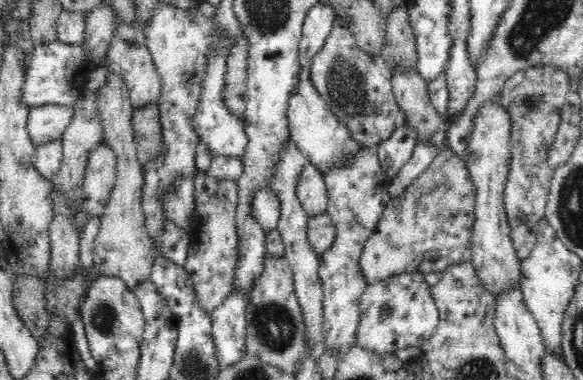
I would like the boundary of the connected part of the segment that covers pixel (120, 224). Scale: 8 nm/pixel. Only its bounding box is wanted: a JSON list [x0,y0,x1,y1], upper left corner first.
[94,70,158,292]

